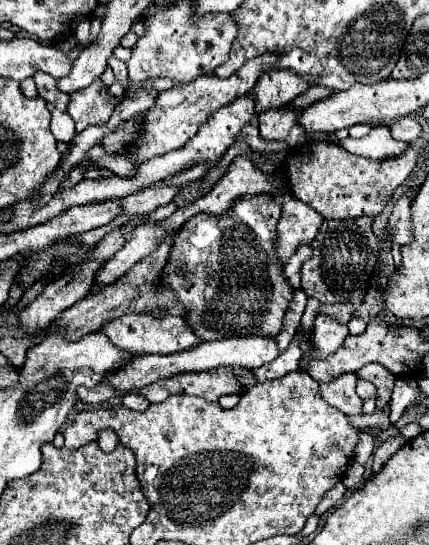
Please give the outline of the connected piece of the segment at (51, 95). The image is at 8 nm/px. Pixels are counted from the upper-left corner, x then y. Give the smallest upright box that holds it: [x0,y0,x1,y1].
[33,72,69,110]

